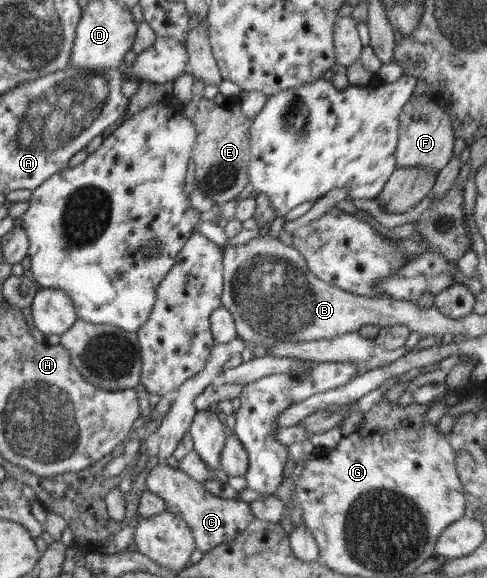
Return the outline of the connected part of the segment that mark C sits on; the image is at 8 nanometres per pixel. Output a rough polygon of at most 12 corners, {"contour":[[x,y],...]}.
{"contour":[[151,469],[147,490],[185,520],[203,554],[256,518],[248,503],[215,497],[184,471]]}

